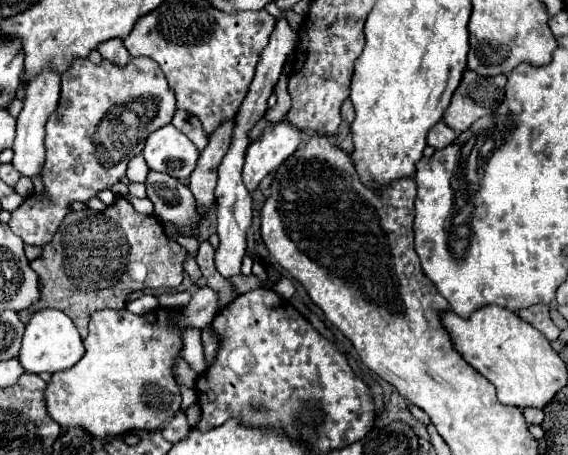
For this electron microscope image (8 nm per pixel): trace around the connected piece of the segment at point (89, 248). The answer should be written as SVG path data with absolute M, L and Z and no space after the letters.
M117 199L115 205L107 207L103 213L95 211L73 211L63 219L63 225L55 233L53 241L43 247L39 259L31 263L31 269L39 277L41 299L29 309L19 311L19 319L27 325L31 315L43 307L53 307L71 317L75 327L79 329L81 339L87 337L87 323L95 311L101 309L117 309L123 311L127 307L129 295L143 289L173 289L183 281L183 265L187 261L187 251L171 241L163 233L163 225L155 215L141 215L133 209L133 205L125 199Z

